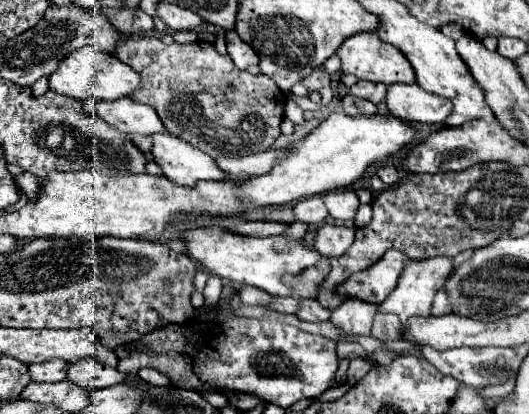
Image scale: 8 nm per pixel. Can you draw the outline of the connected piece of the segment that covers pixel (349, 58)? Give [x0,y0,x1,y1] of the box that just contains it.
[336,31,414,85]

